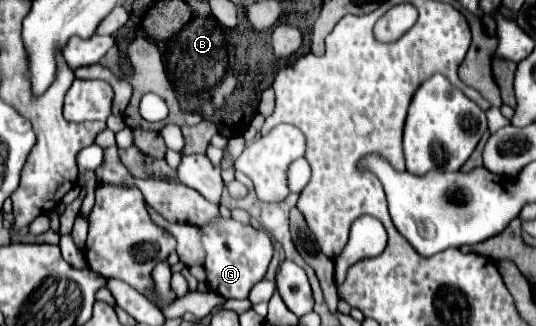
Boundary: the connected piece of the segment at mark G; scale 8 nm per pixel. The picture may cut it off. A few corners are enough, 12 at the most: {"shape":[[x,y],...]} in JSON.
{"shape":[[232,218],[232,254],[206,254],[206,284],[248,298],[274,246],[264,230]]}

